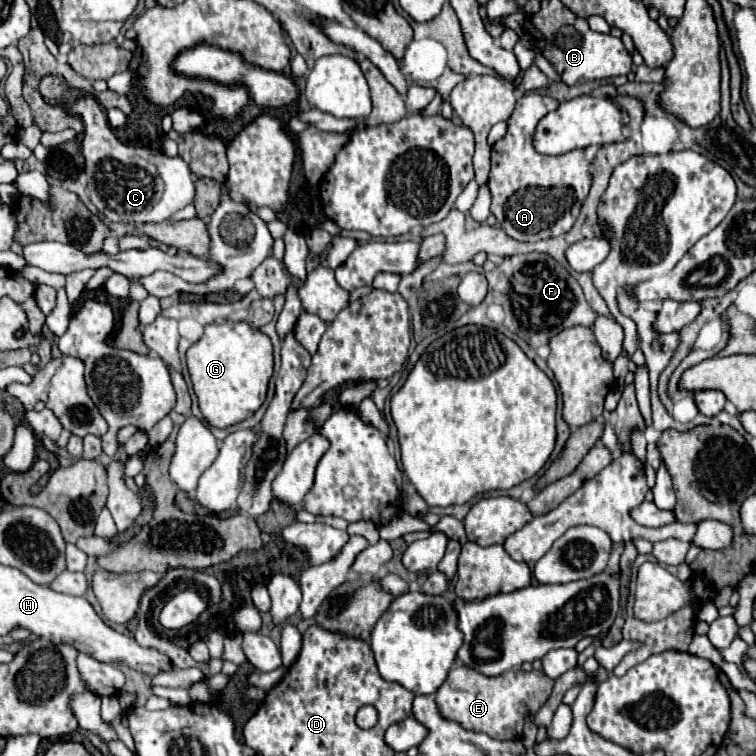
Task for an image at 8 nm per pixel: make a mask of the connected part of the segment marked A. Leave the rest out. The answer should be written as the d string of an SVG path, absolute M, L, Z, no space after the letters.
M529 93L519 97L507 121L507 135L491 149L491 173L487 181L493 195L491 213L497 217L503 231L517 241L541 241L567 233L591 187L591 165L585 161L583 149L549 157L539 155L533 147L537 121L557 107L559 101L547 95Z

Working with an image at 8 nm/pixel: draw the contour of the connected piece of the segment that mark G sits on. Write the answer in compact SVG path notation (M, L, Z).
M245 321L213 323L213 325L207 325L203 337L187 349L187 369L191 375L193 391L197 395L199 411L203 419L211 427L225 429L249 419L263 405L267 395L267 383L273 375L273 347L267 335L263 335L259 329L251 327Z

